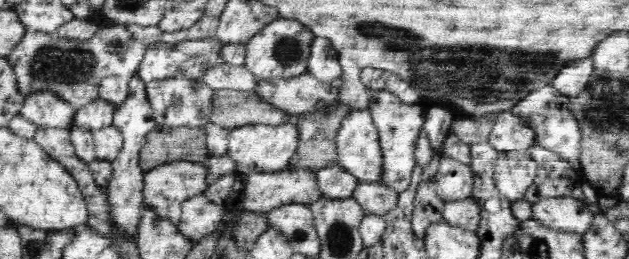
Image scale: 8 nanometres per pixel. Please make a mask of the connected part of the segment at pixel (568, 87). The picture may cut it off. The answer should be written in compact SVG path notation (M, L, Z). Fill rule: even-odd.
M590 57L565 60L563 66L557 70L557 74L553 76L551 85L565 96L576 97L585 90L593 71L594 66Z

